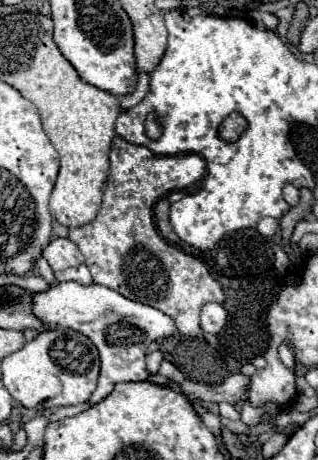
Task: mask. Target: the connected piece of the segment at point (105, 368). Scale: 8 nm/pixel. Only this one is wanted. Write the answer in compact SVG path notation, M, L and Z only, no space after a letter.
M56 282L50 290L36 292L34 296L34 316L46 326L64 326L88 336L100 352L100 378L88 404L98 404L106 398L120 382L142 382L148 378L144 364L146 348L150 342L168 338L176 332L172 318L156 308L124 298L112 288L100 284L78 284L78 282Z

